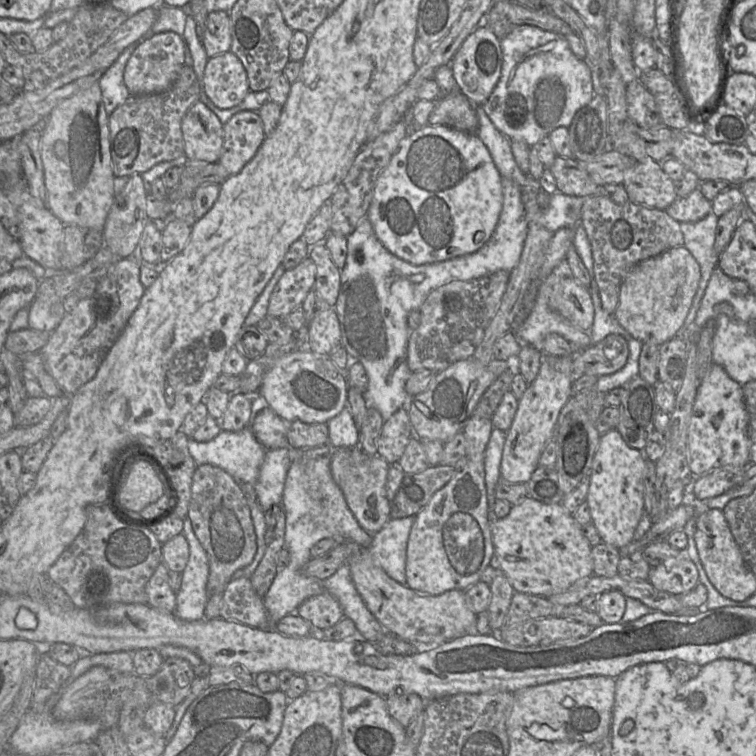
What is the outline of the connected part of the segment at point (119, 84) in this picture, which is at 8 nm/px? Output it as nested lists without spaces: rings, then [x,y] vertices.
[[[139,43],[129,45],[98,81],[106,113],[110,115],[130,96],[124,83],[126,64]]]

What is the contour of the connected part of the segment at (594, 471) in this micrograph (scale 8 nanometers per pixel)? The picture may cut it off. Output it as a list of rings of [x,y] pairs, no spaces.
[[[617,429],[600,437],[598,449],[589,474],[586,501],[590,508],[591,522],[602,542],[620,549],[634,539],[635,530],[644,513],[643,483],[646,457],[643,451],[631,448]]]

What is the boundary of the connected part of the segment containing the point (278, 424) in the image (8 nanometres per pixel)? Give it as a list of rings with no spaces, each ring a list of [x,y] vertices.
[[[269,407],[259,412],[250,422],[255,438],[265,449],[288,447],[287,425]]]

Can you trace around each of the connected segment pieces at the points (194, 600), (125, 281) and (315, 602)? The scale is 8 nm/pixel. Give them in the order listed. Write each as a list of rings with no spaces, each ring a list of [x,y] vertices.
[[[189,518],[183,520],[182,534],[189,544],[190,556],[181,573],[182,583],[176,595],[174,614],[186,621],[203,620],[209,599],[206,589],[209,577],[208,557],[193,531]]]
[[[135,257],[122,258],[115,263],[106,275],[97,279],[98,284],[94,294],[91,297],[80,299],[71,311],[66,312],[60,324],[51,332],[46,345],[38,351],[43,356],[48,372],[65,394],[73,395],[80,387],[95,377],[107,353],[140,304],[141,298],[146,290],[140,281],[142,263]]]
[[[325,590],[306,599],[297,608],[296,613],[309,621],[314,628],[322,630],[334,626],[344,617],[337,599]]]

